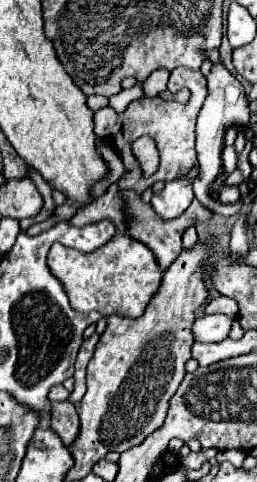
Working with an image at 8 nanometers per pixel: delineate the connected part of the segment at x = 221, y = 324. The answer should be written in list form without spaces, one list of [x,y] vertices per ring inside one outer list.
[[[226,315],[198,317],[194,321],[194,337],[196,337],[196,341],[204,341],[204,343],[222,341],[222,339],[228,337],[232,322],[232,317],[226,317]]]

